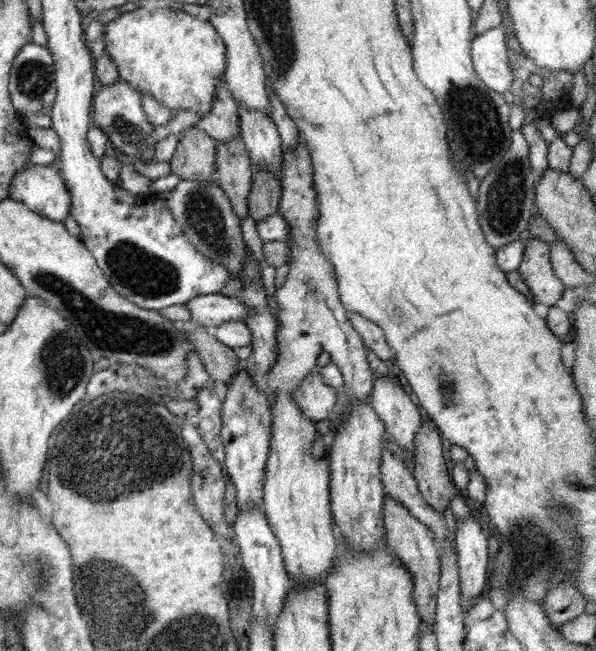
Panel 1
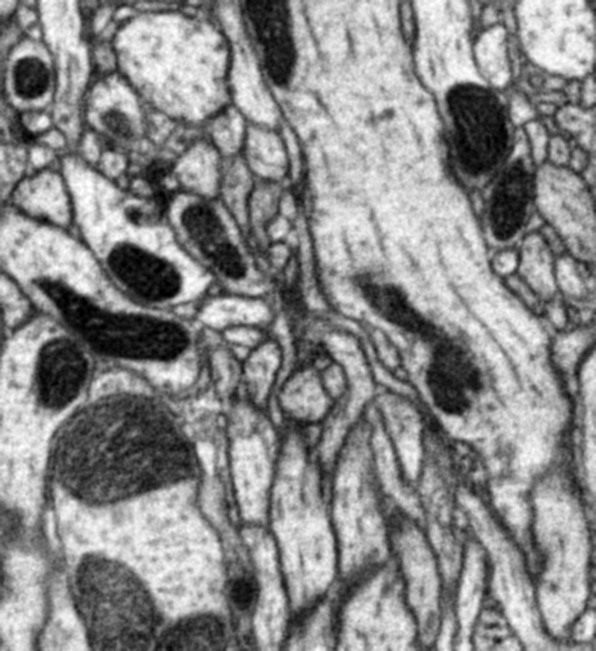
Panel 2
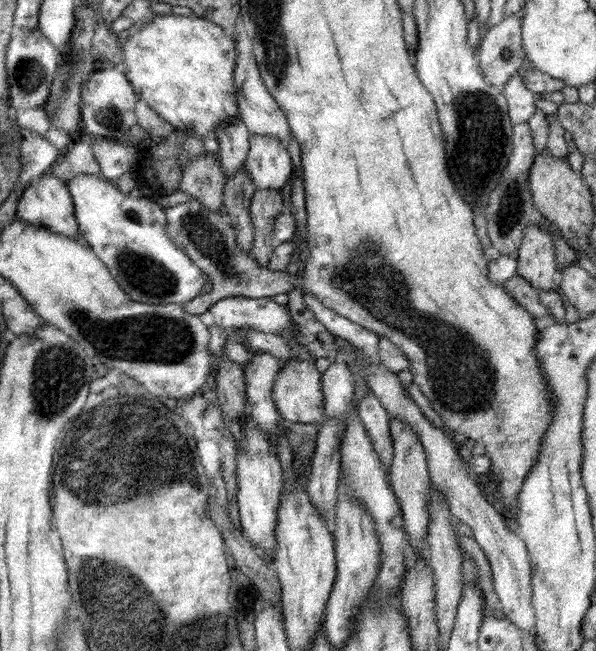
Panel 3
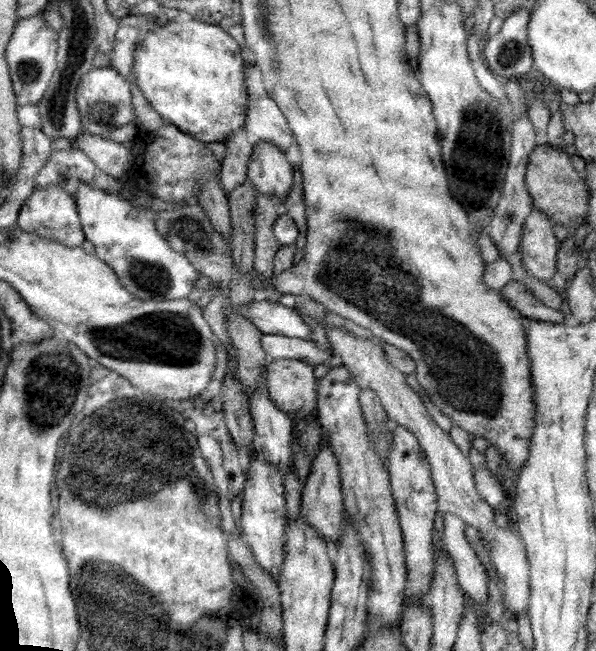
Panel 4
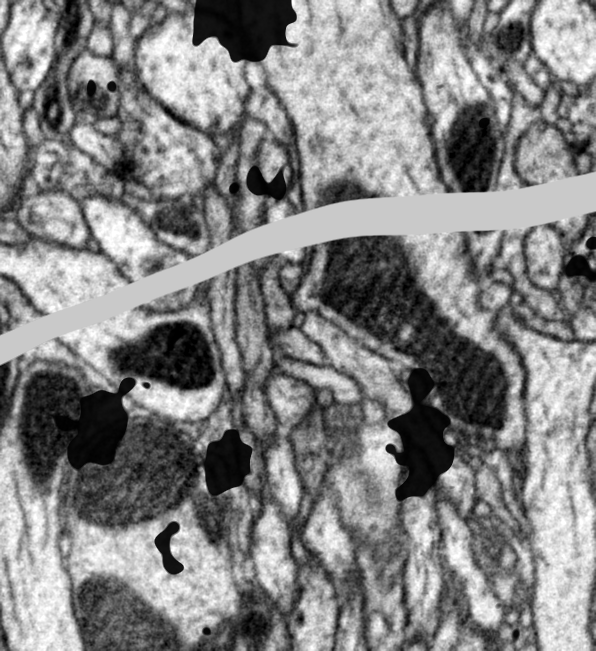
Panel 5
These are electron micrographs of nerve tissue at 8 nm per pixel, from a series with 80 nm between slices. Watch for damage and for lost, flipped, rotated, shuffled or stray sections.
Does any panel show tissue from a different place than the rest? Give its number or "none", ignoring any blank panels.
none

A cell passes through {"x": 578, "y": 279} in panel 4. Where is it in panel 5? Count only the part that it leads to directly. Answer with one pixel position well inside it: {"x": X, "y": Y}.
{"x": 588, "y": 327}

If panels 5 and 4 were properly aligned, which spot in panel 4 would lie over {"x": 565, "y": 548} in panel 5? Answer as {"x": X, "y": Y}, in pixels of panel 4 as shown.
{"x": 562, "y": 538}

